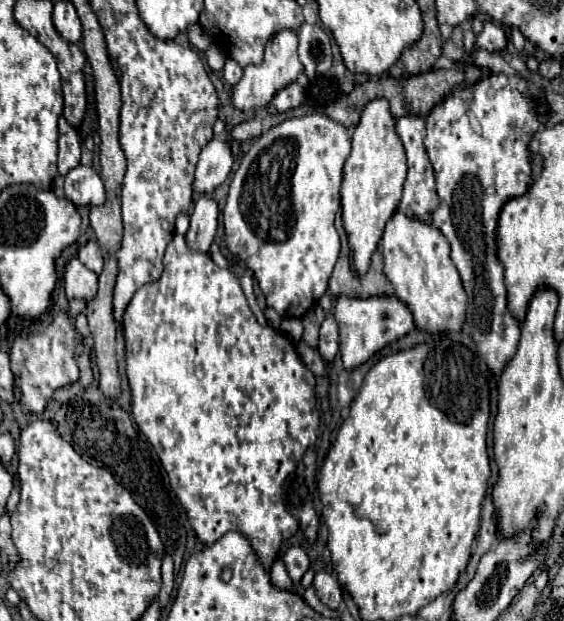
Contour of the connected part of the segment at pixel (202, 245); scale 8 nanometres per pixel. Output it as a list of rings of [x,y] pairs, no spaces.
[[[199,195],[195,209],[191,213],[191,225],[185,233],[187,247],[193,251],[207,253],[209,245],[213,243],[213,237],[217,233],[217,217],[219,209],[217,203],[211,199],[211,195]]]

